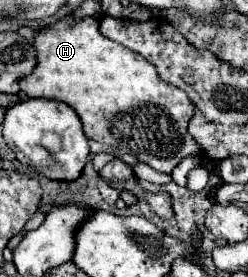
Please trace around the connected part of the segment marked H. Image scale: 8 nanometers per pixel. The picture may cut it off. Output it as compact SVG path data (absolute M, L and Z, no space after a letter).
M94 16L80 22L62 18L36 36L34 48L38 52L38 66L34 74L20 82L22 94L28 98L52 98L70 104L78 112L88 138L112 148L112 118L138 118L138 124L146 130L130 130L124 144L128 144L130 154L140 162L170 174L180 160L188 156L202 158L202 148L188 134L188 122L194 114L194 102L188 94L164 82L156 68L140 54L102 38Z

